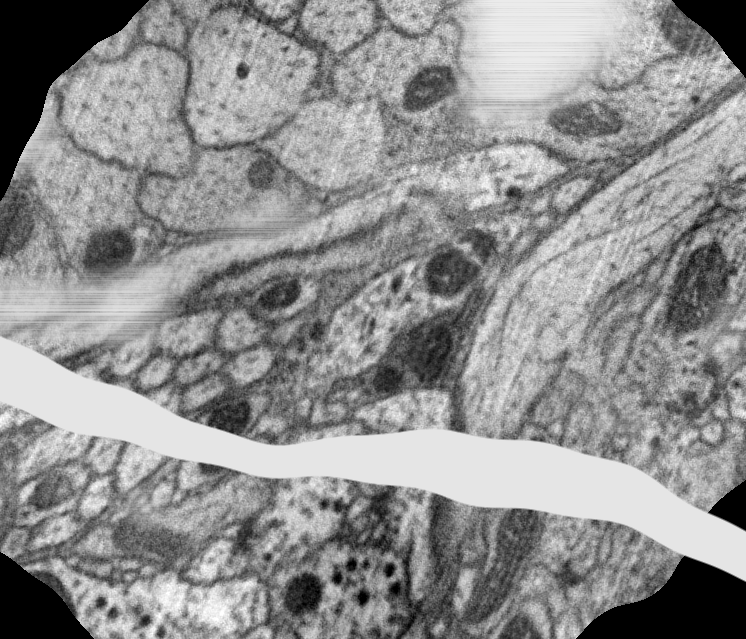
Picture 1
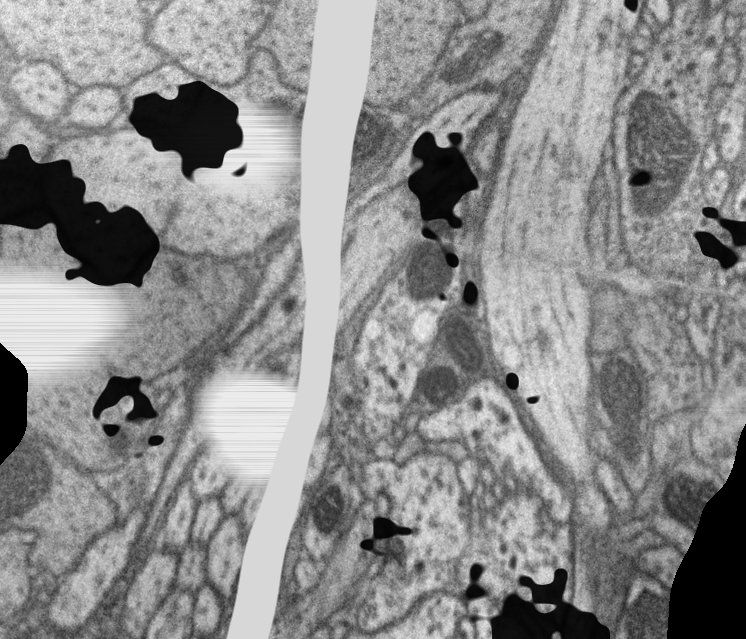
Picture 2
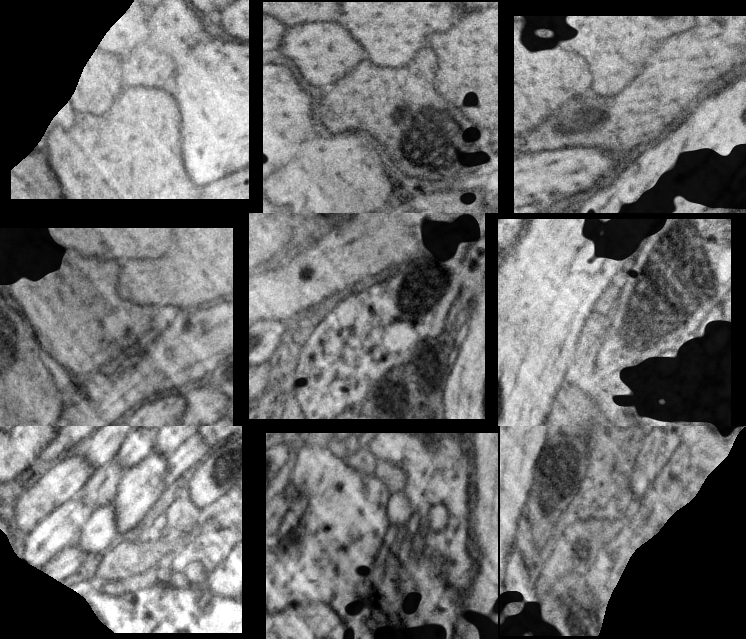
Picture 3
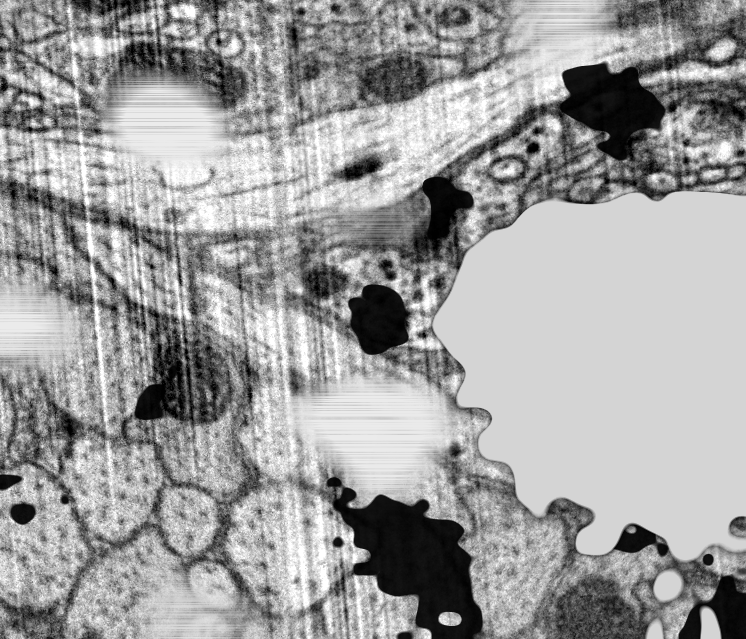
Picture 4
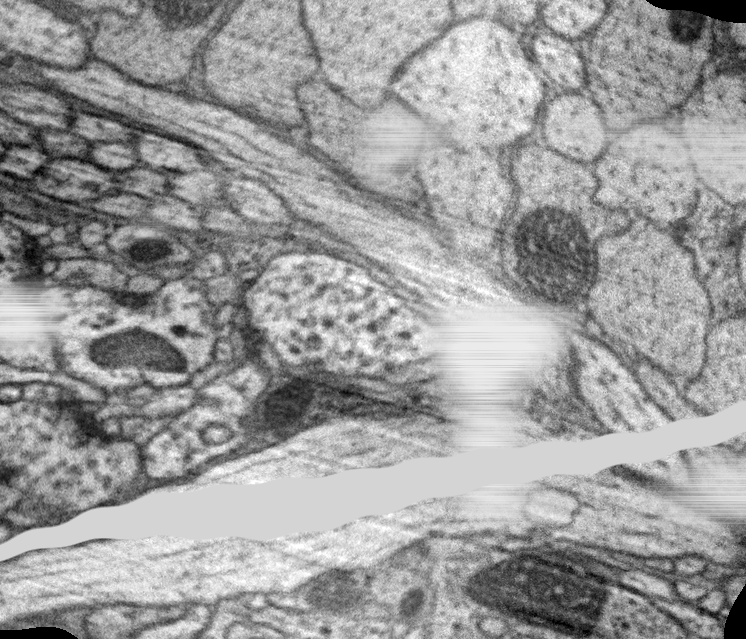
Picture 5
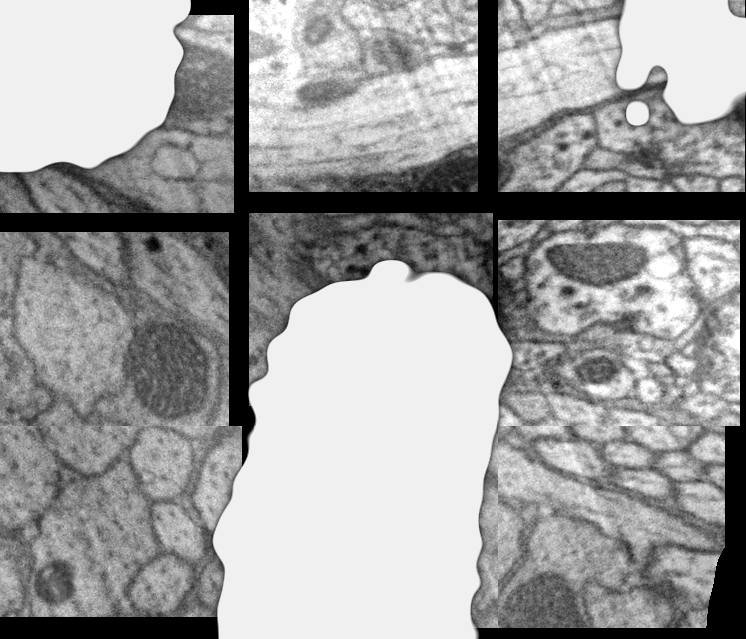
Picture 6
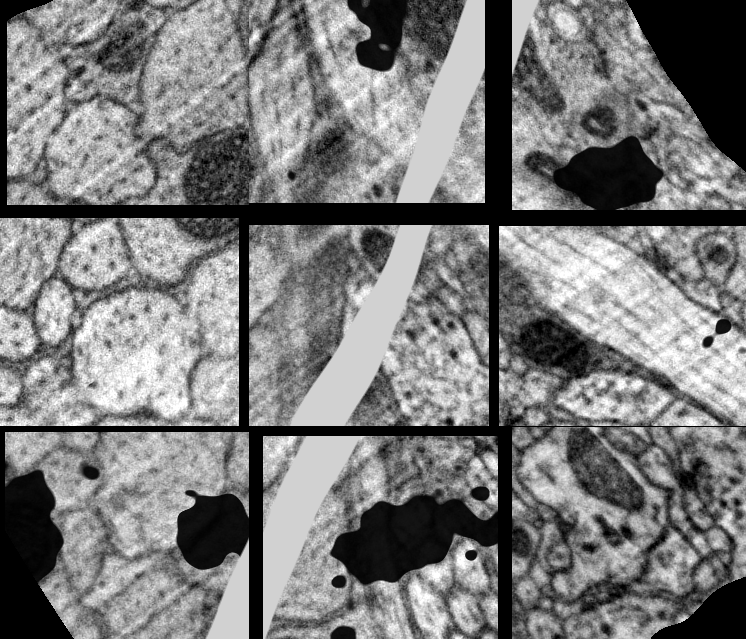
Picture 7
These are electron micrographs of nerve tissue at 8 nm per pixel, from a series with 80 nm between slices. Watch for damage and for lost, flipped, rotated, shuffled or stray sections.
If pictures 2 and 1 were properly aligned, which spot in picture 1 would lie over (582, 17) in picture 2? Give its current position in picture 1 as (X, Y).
(706, 151)

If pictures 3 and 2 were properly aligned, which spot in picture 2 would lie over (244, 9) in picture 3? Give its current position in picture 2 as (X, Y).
(94, 103)

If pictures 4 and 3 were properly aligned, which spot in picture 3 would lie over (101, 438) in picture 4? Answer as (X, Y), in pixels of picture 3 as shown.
(445, 30)

